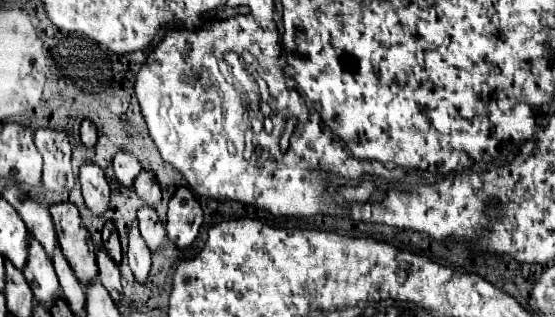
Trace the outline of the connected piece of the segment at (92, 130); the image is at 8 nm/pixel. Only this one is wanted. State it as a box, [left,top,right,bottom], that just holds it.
[81,120,97,148]

